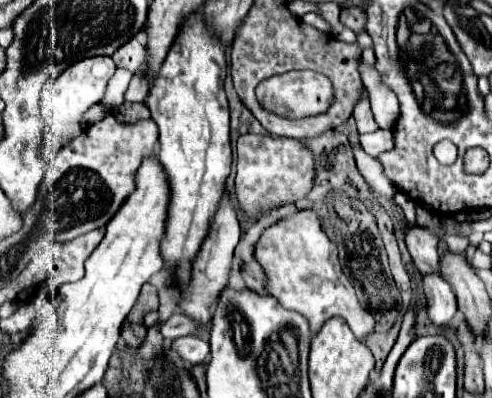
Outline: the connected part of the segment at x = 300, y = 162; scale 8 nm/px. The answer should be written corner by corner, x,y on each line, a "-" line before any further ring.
240,135
238,137
238,173
236,199
248,217
278,209
282,205
296,205
306,199
314,187
316,165
312,151
300,139
268,137
268,135

